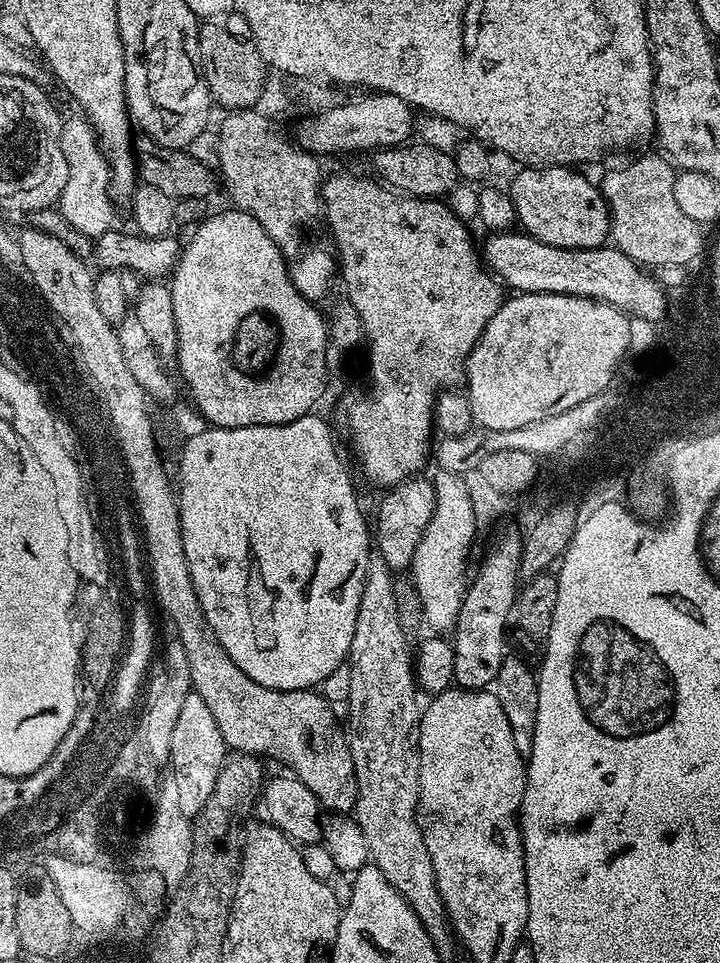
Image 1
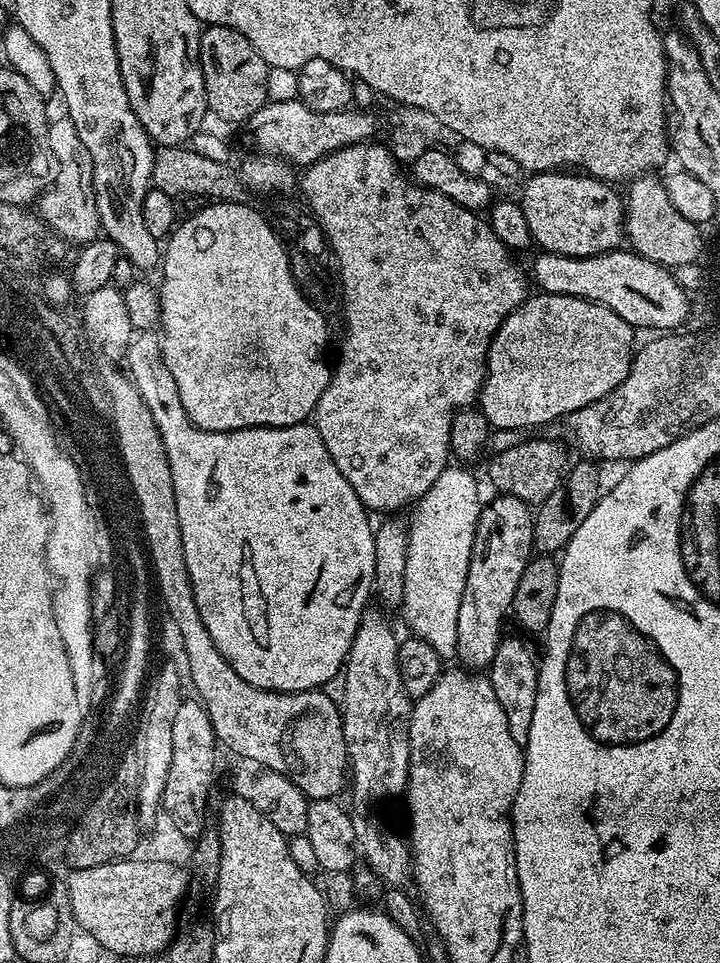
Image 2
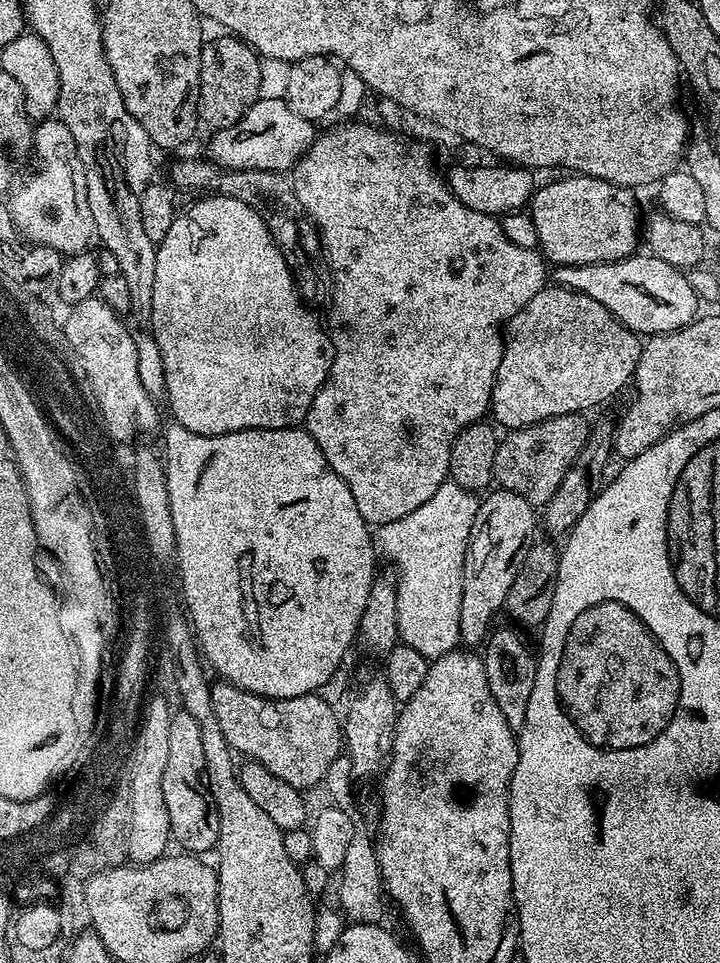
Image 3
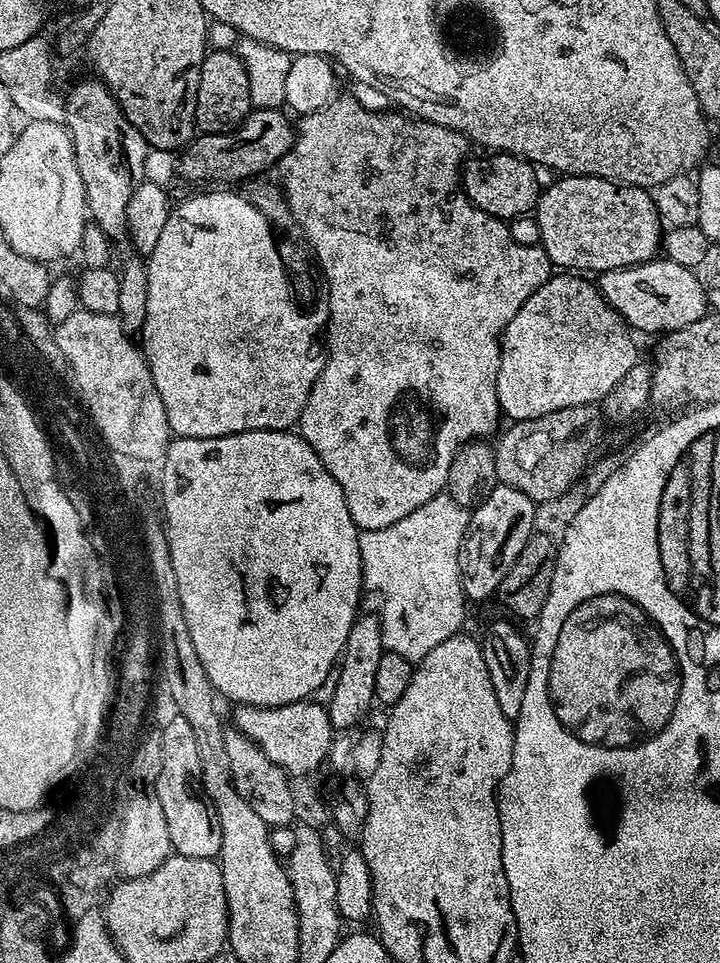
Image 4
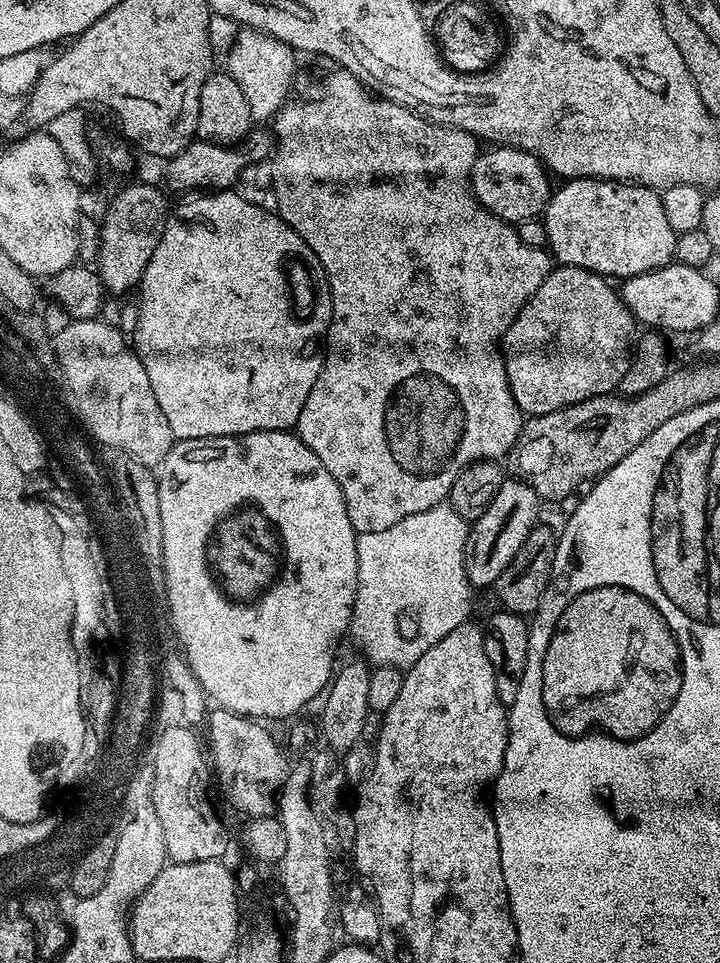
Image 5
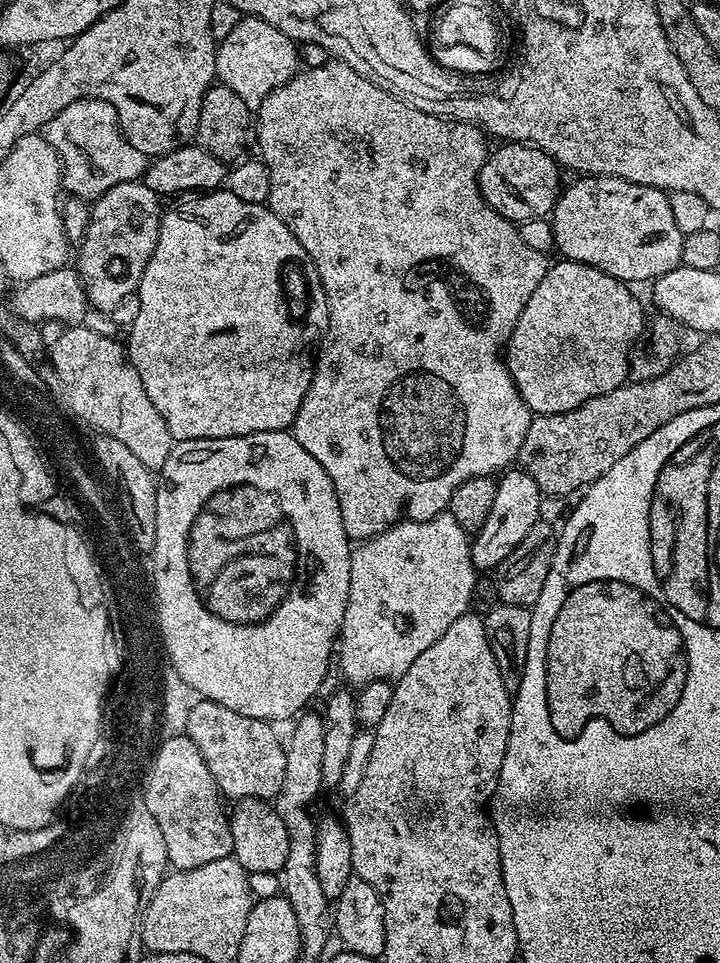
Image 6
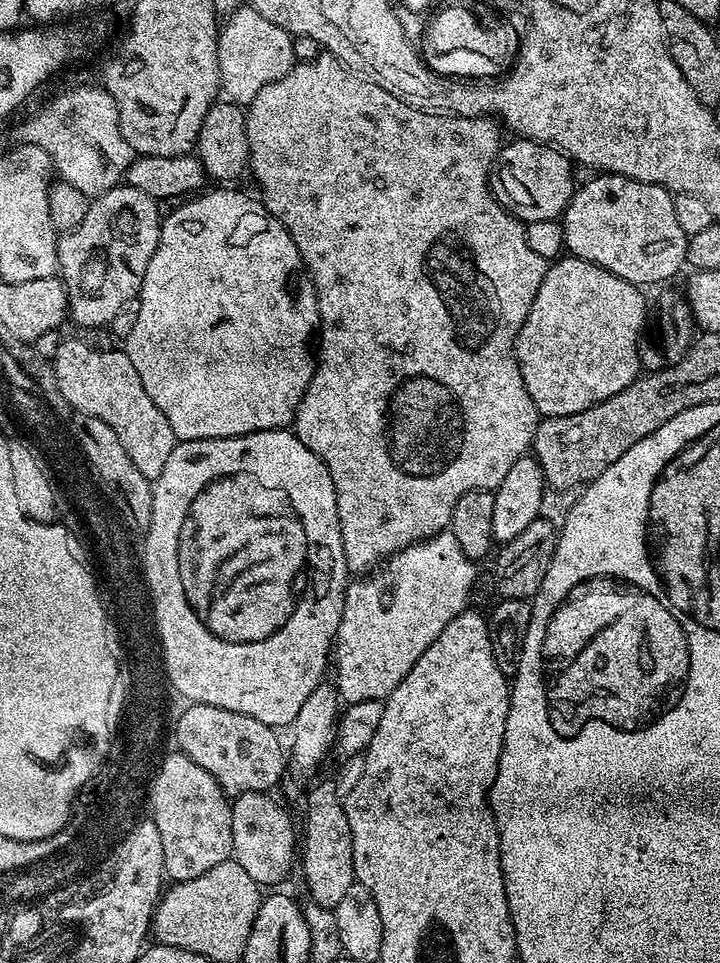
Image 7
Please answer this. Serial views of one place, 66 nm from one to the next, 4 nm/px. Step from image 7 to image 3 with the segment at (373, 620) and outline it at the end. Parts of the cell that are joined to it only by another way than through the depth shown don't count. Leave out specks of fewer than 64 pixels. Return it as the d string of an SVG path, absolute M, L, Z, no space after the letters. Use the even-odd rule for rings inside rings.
M445 482L434 490L430 502L410 510L406 518L381 524L374 532L374 548L381 557L396 563L397 637L429 658L457 651L462 610L462 578L472 523L480 509L477 493Z

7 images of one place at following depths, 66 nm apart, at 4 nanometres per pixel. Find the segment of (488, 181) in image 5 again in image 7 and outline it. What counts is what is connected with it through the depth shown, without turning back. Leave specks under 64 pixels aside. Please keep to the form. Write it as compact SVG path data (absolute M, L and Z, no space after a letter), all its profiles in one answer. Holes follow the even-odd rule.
M513 139L513 144L505 143L490 173L492 195L503 208L508 209L521 222L538 222L541 218L560 220L568 203L572 201L574 183L572 184L573 161L569 160L559 148L551 144L541 144L539 140Z

